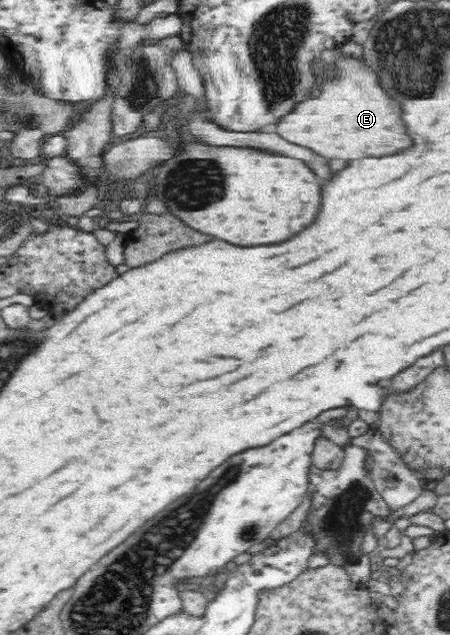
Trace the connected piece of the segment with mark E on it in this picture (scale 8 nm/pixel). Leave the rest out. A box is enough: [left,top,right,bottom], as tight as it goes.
[276,55,412,161]

